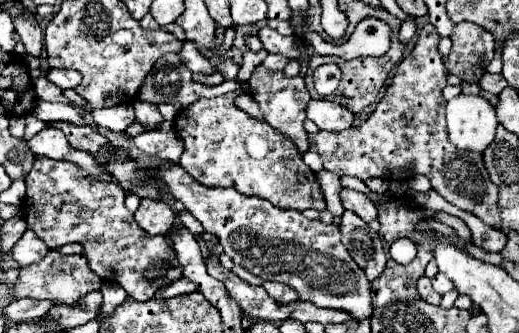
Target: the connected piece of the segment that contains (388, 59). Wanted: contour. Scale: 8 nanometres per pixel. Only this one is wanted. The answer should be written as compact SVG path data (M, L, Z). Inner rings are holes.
M393 32L393 34L391 34L391 48L389 48L389 52L385 52L385 54L379 56L379 58L353 58L353 60L339 60L339 58L337 58L335 62L339 64L339 68L341 68L341 72L343 72L343 78L341 78L341 82L339 82L339 88L337 88L333 94L329 94L329 96L319 96L317 90L313 88L313 80L311 80L311 74L313 74L313 50L309 48L309 68L307 68L305 82L307 82L307 88L309 88L309 92L311 92L311 98L333 100L333 102L341 104L343 108L347 108L347 110L353 112L353 114L363 112L369 104L375 102L375 98L377 98L377 94L379 94L379 88L385 86L391 68L393 68L395 64L399 64L399 60L403 58L405 46L399 42L397 34L399 34L399 32Z

